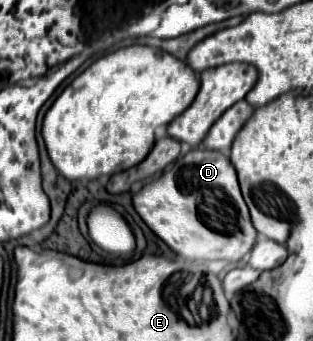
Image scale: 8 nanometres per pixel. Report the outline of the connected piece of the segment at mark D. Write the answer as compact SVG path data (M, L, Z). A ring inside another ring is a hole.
M193 149L185 157L179 157L165 173L159 175L159 179L147 183L139 193L133 195L133 207L159 239L163 239L177 255L191 261L225 259L237 263L253 249L257 239L257 231L249 219L249 209L239 191L235 169L219 151Z

